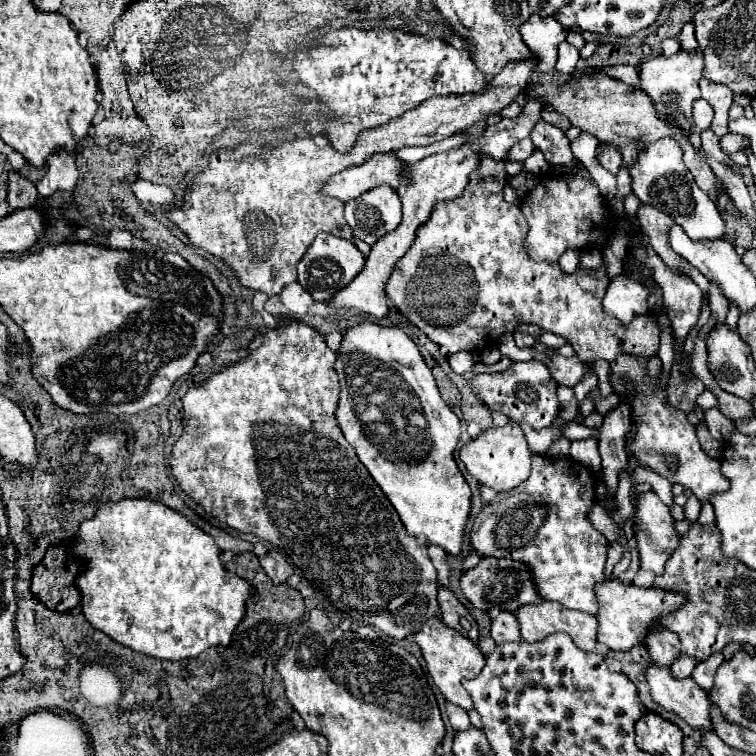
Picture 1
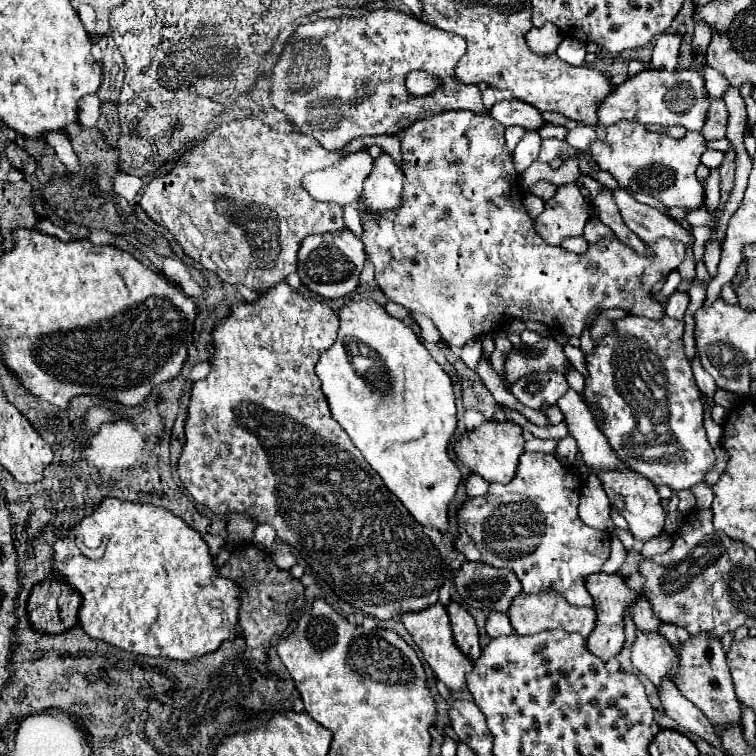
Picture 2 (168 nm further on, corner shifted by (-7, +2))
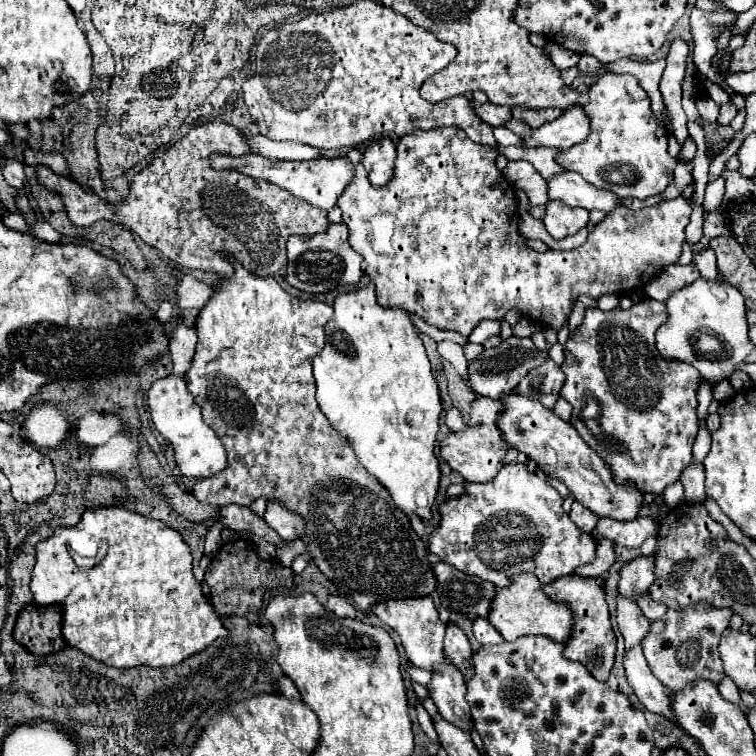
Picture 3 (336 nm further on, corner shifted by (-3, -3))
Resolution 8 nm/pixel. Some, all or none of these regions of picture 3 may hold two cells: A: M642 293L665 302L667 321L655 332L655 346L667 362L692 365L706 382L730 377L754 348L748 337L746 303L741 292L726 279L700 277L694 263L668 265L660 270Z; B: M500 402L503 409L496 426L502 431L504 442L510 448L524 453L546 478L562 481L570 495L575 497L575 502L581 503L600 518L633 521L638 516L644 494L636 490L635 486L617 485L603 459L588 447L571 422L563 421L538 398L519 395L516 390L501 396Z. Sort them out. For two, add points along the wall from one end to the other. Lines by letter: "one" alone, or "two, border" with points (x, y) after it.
A: two, border (699, 275), (691, 282), (676, 287), (667, 296), (665, 301)
B: one

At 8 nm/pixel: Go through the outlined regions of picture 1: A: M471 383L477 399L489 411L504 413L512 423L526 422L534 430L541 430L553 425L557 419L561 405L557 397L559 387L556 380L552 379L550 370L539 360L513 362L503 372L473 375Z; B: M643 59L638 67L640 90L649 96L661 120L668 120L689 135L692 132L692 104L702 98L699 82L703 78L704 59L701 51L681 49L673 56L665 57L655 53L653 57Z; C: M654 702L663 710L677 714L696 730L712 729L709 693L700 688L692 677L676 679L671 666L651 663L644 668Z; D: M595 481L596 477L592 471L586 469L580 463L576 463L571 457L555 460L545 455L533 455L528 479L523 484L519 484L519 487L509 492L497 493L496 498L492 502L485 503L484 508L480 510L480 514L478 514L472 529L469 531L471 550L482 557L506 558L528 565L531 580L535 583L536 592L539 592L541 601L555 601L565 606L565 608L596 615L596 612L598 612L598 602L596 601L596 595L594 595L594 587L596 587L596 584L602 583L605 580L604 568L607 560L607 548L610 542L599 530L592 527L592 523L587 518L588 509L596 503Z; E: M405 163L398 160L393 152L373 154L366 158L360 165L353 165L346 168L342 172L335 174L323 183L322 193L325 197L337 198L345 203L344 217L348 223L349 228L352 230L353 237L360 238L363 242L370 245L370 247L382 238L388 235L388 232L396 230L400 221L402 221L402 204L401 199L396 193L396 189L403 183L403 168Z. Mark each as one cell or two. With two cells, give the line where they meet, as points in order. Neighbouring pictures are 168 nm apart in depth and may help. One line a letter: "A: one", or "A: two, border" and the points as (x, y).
A: one
B: one
C: one
D: one
E: two, border (395, 189), (387, 183), (380, 183), (345, 203)

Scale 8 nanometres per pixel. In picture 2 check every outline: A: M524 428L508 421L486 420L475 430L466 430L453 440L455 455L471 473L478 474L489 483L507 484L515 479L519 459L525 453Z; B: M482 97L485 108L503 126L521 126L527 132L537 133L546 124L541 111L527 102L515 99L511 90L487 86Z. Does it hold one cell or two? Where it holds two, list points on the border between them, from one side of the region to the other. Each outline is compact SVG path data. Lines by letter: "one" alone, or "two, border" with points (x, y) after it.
A: one
B: two, border (514, 99), (498, 101), (490, 111)

